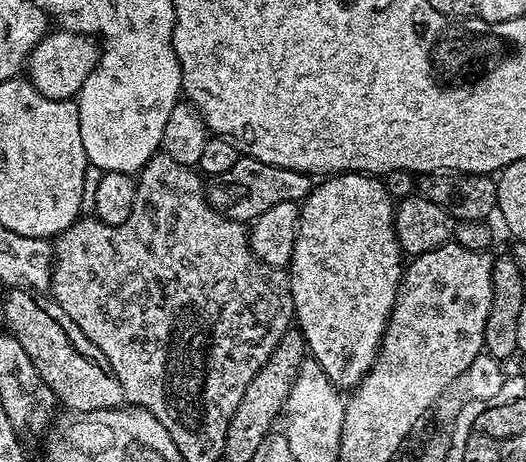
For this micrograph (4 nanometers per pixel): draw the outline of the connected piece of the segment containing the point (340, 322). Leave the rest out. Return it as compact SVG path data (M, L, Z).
M345 173L325 178L313 186L312 192L308 194L300 203L300 224L298 233L294 241L294 253L290 264L290 278L292 281L292 296L294 297L294 309L296 310L294 319L298 324L298 329L304 335L304 342L311 358L316 359L318 365L325 370L326 375L336 388L355 389L360 386L360 382L366 377L366 373L372 368L372 362L376 359L376 354L380 351L380 342L384 336L384 330L388 324L388 318L392 315L392 310L396 304L396 295L400 292L400 278L404 275L406 266L405 256L400 250L400 242L396 240L396 230L394 229L394 200L388 195L383 182L379 178L371 175L357 175L355 173Z

